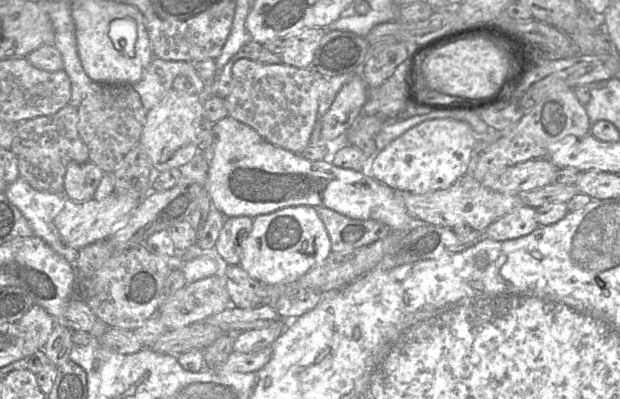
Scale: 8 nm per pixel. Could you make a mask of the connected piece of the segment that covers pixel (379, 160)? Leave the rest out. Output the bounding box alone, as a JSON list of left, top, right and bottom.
[373,118,476,194]

